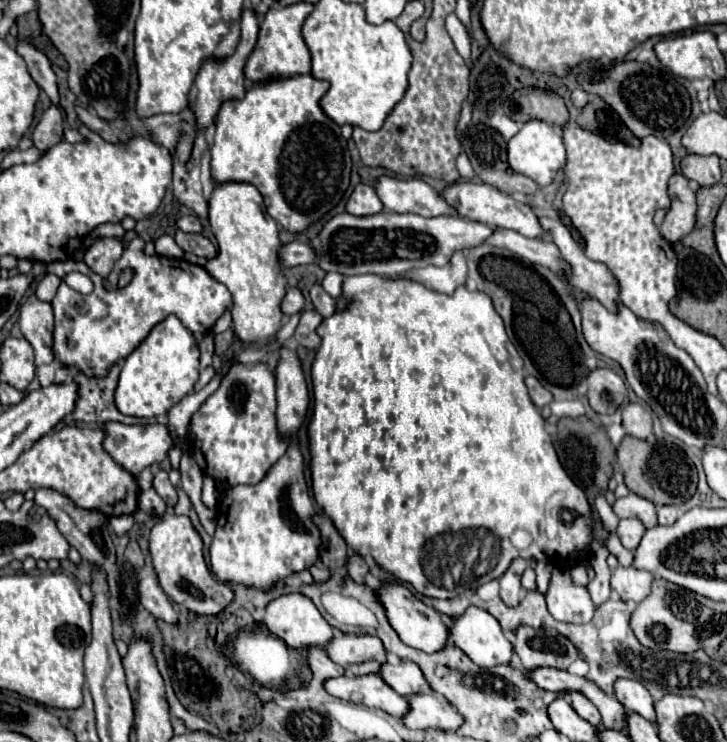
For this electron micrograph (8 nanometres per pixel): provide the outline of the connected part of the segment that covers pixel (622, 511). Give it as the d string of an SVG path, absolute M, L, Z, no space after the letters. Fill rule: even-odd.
M628 493L626 497L618 497L612 505L614 513L620 519L626 517L636 517L640 519L646 527L654 527L656 525L656 505L636 493Z

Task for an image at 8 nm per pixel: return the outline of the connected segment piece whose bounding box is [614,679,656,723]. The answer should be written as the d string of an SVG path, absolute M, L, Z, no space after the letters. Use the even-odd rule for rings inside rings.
M616 679L614 681L614 693L616 693L616 699L628 711L636 711L638 715L642 715L644 719L654 723L654 719L656 719L654 701L652 701L652 697L644 685L640 685L638 681L632 681L632 679Z

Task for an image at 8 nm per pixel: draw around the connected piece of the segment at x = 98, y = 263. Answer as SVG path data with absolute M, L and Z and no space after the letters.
M106 237L94 241L94 245L84 253L84 261L102 277L110 273L116 259L122 255L122 239L118 237Z

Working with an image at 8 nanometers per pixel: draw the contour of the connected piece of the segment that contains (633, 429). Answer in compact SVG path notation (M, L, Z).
M628 403L622 411L622 425L628 435L648 439L652 435L652 415L640 403Z

